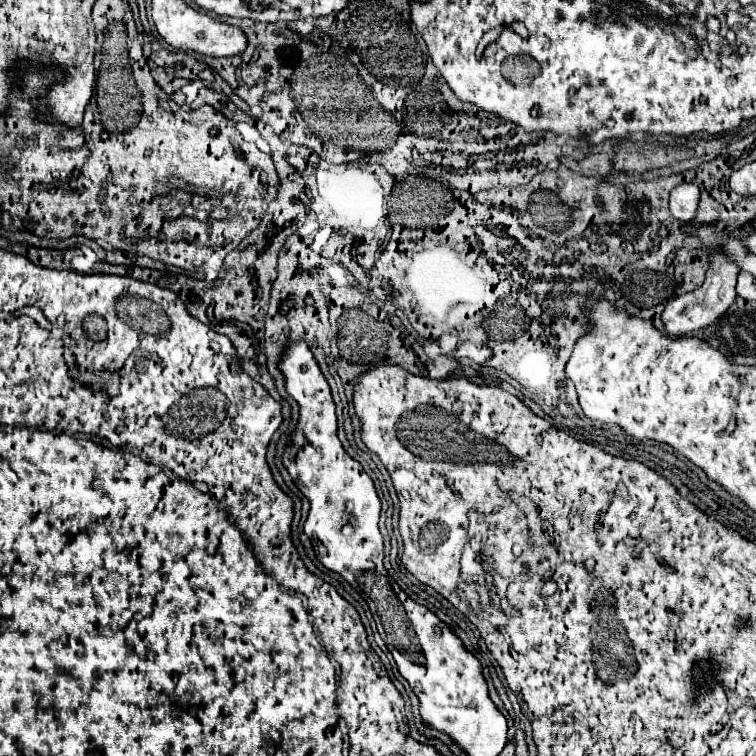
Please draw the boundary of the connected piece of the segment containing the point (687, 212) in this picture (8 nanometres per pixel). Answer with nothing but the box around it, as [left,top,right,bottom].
[670,184,700,222]

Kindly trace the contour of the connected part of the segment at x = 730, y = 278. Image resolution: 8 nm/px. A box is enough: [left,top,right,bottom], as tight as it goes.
[662,252,738,338]

